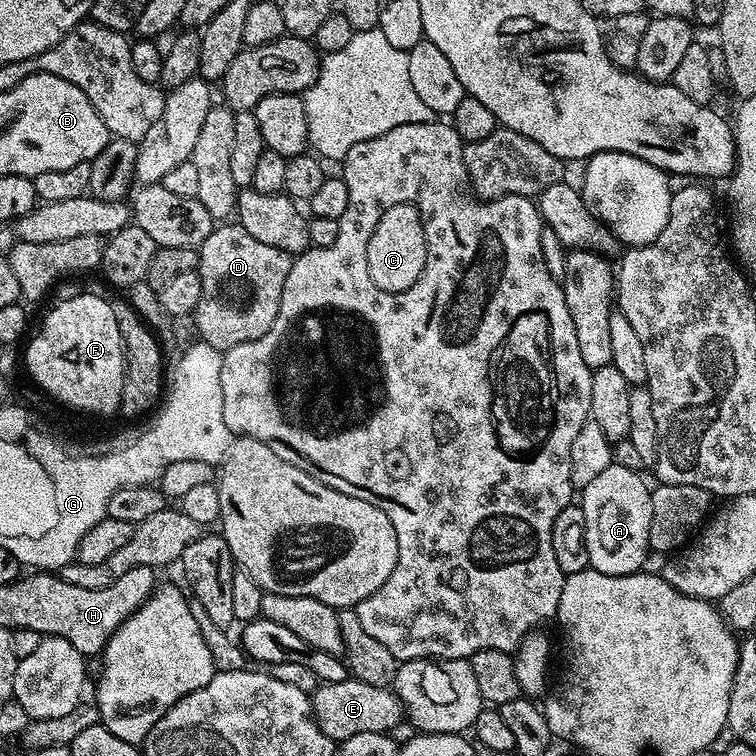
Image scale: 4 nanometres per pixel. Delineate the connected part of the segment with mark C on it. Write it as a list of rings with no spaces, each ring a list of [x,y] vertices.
[[[399,204],[390,206],[378,218],[378,226],[374,226],[374,234],[370,234],[370,246],[366,250],[366,266],[375,277],[375,283],[386,289],[408,287],[413,281],[418,281],[418,274],[426,266],[426,234],[424,219],[415,204]]]

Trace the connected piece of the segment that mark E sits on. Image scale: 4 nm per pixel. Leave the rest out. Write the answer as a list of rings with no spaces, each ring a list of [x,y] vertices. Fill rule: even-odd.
[[[355,678],[343,680],[342,683],[323,683],[313,693],[311,701],[319,728],[333,742],[360,733],[387,733],[404,718],[400,700],[389,689],[370,686]]]

